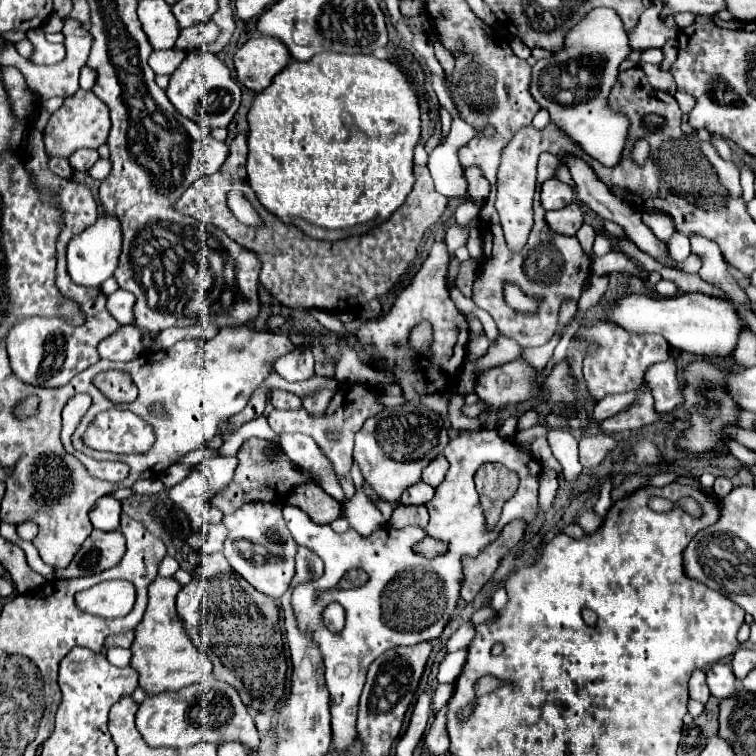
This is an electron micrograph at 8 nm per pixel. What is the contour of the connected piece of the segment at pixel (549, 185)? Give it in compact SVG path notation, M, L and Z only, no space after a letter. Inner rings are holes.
M550 178L542 184L542 206L546 210L558 210L568 206L574 200L574 189L560 182L558 178Z

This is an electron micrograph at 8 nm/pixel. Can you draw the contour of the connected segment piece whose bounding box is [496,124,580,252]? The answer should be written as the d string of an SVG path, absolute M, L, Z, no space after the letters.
M548 124L544 130L536 130L532 126L518 130L518 134L510 140L510 144L502 150L502 158L500 158L500 166L496 174L498 178L496 180L498 182L496 210L500 214L506 244L514 252L522 250L532 230L532 224L534 224L532 202L534 202L534 190L536 190L536 162L542 152L554 154L560 160L560 164L564 164L564 154L574 154L580 158L580 154L576 154L580 152L580 148L572 140L568 140L554 124Z

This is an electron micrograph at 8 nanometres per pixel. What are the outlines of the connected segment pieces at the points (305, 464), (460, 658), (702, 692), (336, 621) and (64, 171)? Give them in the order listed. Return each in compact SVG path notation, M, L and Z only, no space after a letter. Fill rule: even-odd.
M282 434L280 448L294 462L294 466L298 466L300 470L310 470L312 474L318 474L318 484L326 490L326 494L330 494L338 502L344 500L344 492L332 468L332 462L322 454L320 446L310 436Z
M466 650L454 652L454 654L446 654L446 658L442 660L442 664L438 666L438 682L454 682L458 678L458 674L462 672L466 660Z
M694 670L692 678L690 678L690 698L698 700L702 704L706 704L710 698L710 690L706 686L706 674L702 670Z
M325 607L322 613L324 625L332 632L338 634L345 625L345 610L343 607Z
M50 158L48 168L52 174L56 174L60 178L72 178L72 168L70 168L66 158Z

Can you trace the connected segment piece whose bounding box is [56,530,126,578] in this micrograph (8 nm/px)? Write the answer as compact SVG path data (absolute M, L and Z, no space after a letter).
M94 530L86 538L78 554L72 558L70 566L56 570L56 578L80 578L90 574L100 574L108 568L114 568L118 560L122 560L124 552L126 552L126 542L118 530L114 532Z

